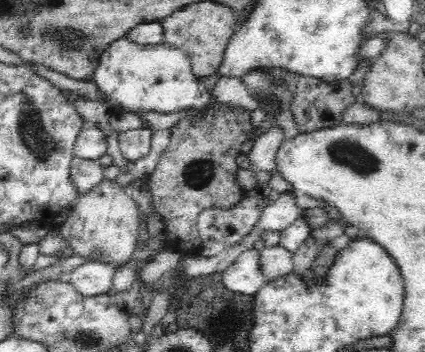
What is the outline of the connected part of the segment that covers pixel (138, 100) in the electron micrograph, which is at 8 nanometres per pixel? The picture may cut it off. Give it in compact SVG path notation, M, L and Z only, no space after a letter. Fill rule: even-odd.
M126 39L113 42L102 53L93 80L97 88L111 100L117 101L125 112L154 110L168 114L186 106L203 106L211 96L202 85L198 85L182 52L170 49L164 43L138 47Z

